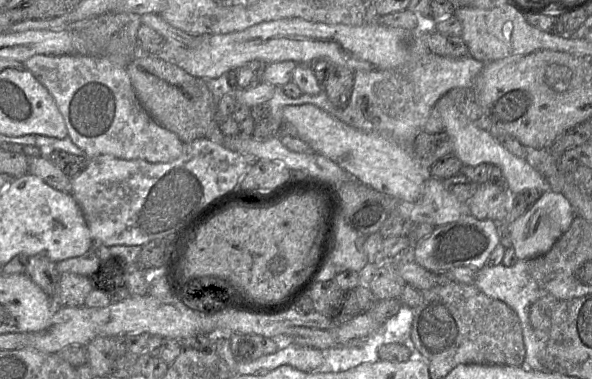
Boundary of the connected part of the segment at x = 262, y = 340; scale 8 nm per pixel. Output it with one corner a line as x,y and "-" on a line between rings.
234,333
230,336
230,348
237,363
249,363
261,356
276,352
280,340
257,334

